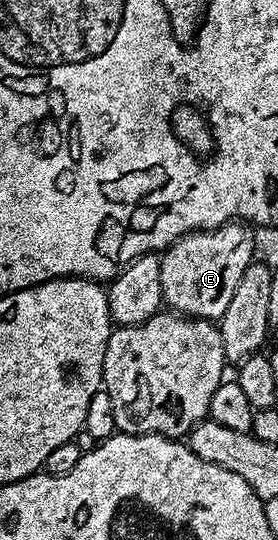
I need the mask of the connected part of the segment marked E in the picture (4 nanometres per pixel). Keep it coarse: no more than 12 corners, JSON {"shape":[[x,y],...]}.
{"shape":[[232,220],[162,251],[163,301],[217,320],[255,257]]}

